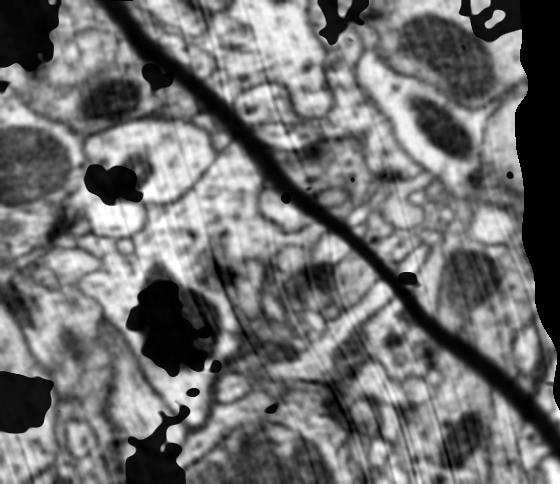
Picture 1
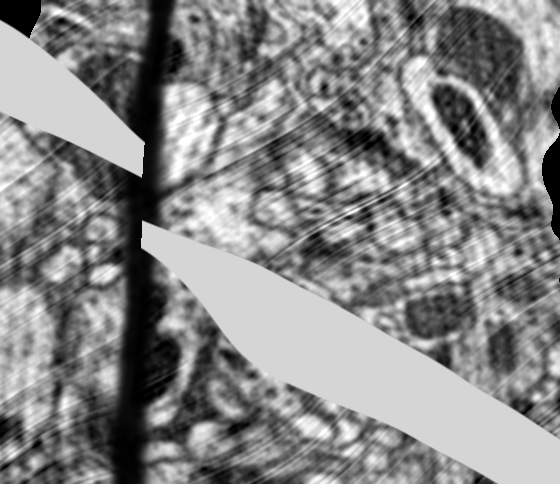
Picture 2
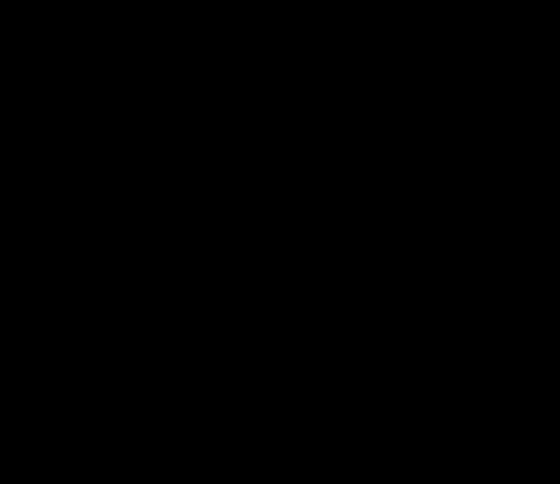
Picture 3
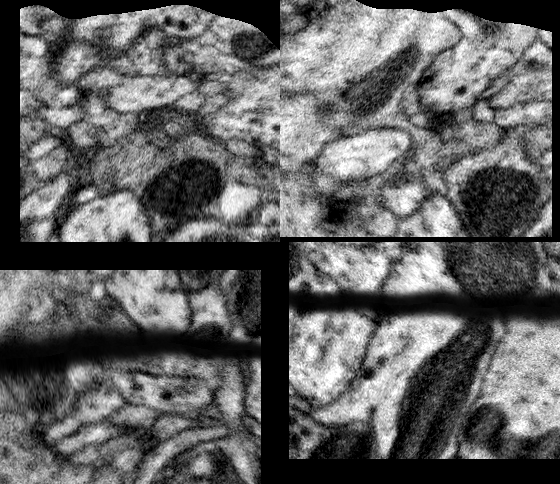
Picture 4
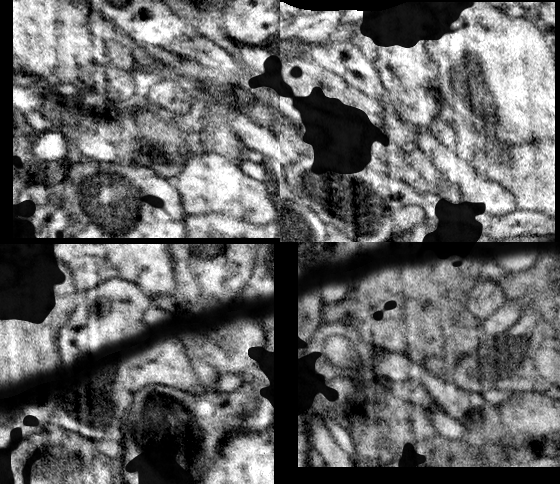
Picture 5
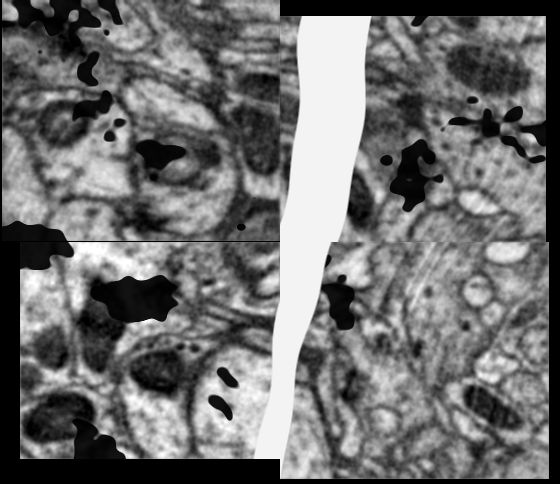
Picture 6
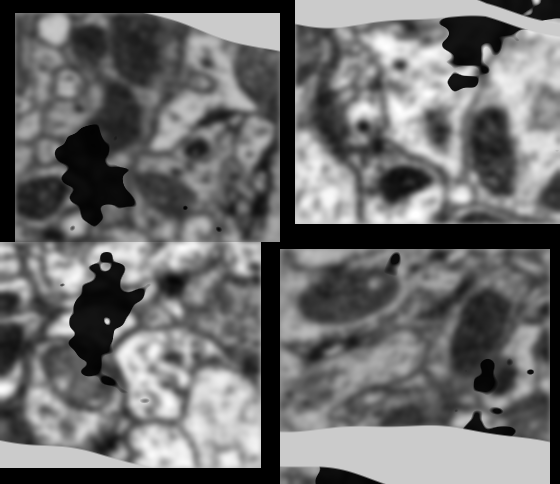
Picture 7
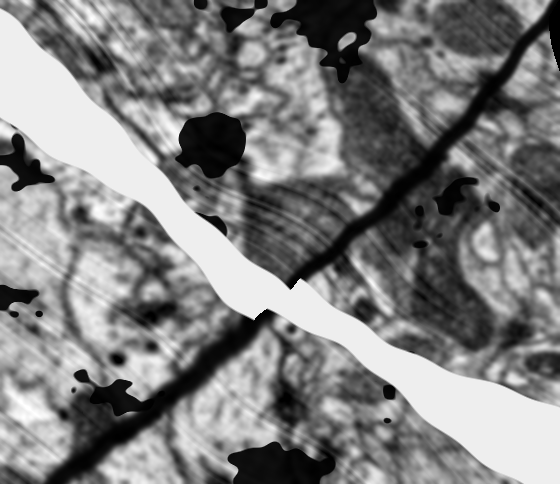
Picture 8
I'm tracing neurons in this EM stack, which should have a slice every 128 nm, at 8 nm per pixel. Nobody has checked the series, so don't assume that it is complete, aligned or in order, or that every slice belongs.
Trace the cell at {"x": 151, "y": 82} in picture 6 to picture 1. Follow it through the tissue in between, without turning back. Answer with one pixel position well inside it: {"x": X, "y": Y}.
{"x": 156, "y": 161}

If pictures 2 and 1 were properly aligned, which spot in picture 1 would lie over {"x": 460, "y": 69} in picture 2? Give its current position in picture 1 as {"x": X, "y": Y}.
{"x": 414, "y": 66}

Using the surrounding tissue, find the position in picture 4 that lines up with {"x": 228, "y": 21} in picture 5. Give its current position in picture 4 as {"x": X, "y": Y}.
{"x": 131, "y": 44}

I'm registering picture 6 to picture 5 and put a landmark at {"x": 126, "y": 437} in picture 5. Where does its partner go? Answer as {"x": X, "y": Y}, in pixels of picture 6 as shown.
{"x": 137, "y": 382}

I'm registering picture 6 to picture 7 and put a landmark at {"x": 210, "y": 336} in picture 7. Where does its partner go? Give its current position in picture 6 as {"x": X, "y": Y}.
{"x": 29, "y": 86}

